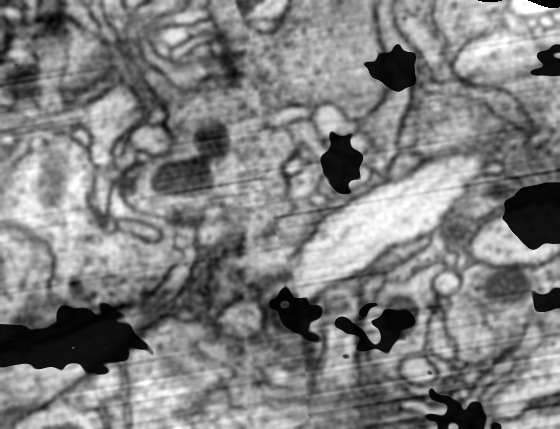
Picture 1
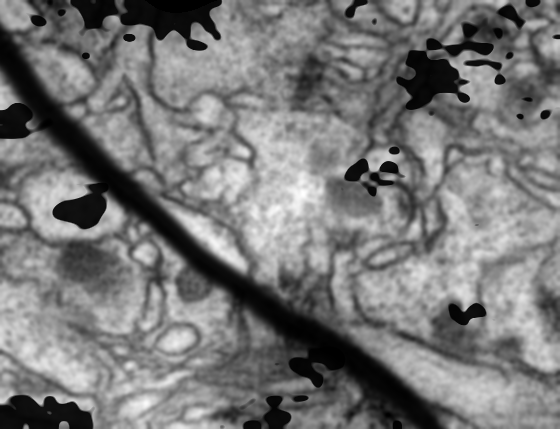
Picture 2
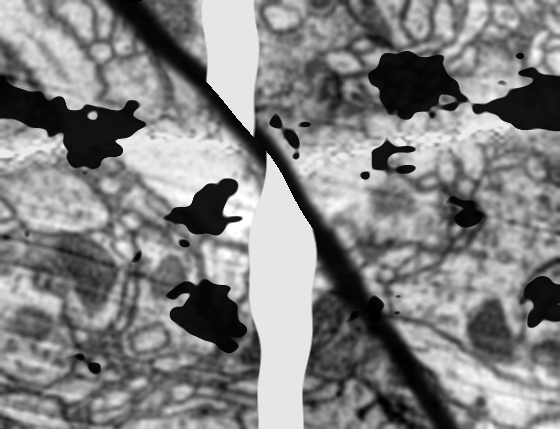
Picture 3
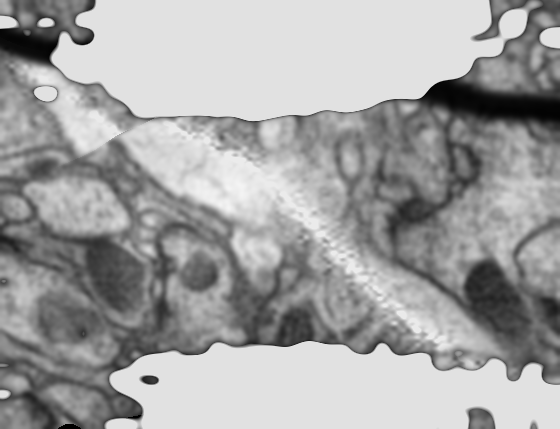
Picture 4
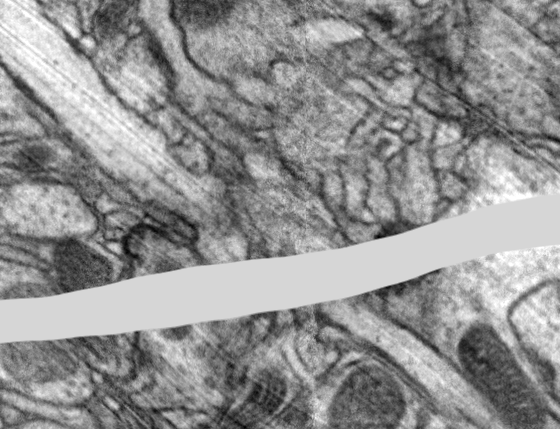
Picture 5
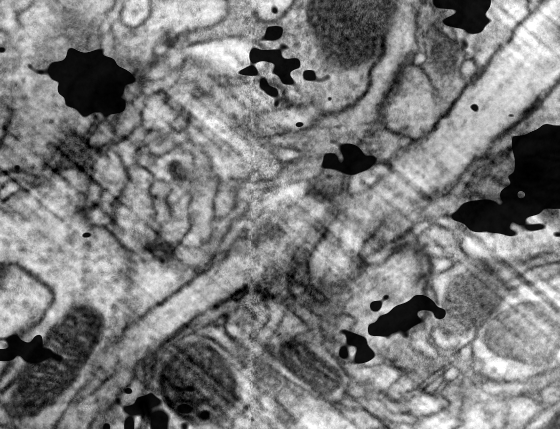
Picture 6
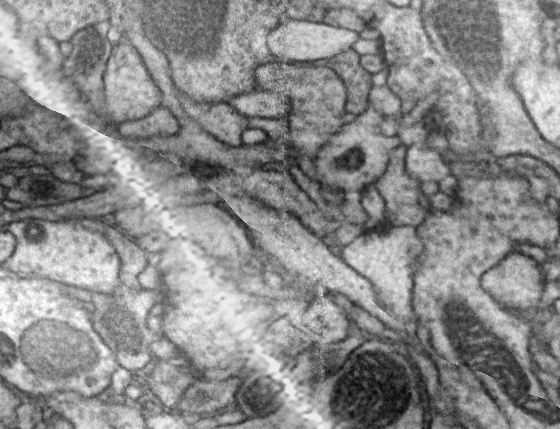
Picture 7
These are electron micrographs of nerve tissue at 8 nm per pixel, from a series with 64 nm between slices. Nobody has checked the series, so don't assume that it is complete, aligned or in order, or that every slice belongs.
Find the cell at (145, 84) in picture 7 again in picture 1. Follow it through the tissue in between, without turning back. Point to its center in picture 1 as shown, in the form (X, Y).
(453, 124)

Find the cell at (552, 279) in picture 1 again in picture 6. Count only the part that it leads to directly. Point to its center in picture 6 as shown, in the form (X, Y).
(468, 293)

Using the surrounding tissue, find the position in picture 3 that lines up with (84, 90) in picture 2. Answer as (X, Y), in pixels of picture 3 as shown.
(110, 32)

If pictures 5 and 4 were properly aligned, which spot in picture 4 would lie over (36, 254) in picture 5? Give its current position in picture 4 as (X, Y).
(71, 257)

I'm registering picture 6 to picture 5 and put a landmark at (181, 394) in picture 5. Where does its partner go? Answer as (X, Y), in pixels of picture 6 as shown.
(384, 351)

